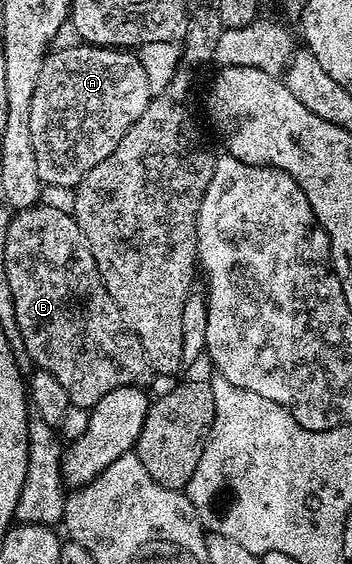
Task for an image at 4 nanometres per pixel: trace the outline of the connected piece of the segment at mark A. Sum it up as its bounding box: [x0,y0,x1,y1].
[29,43,153,189]

